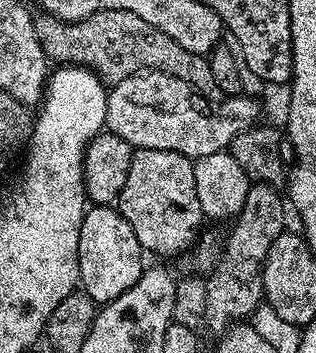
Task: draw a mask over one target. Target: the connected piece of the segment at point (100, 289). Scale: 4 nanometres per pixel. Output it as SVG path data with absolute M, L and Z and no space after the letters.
M90 205L79 228L79 286L91 300L104 304L123 296L143 269L143 251L131 224L113 206Z

